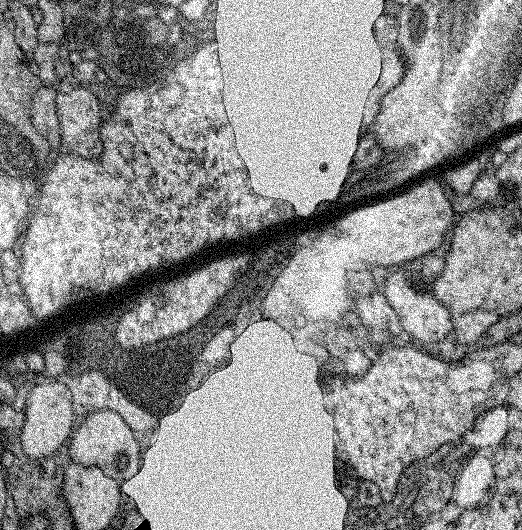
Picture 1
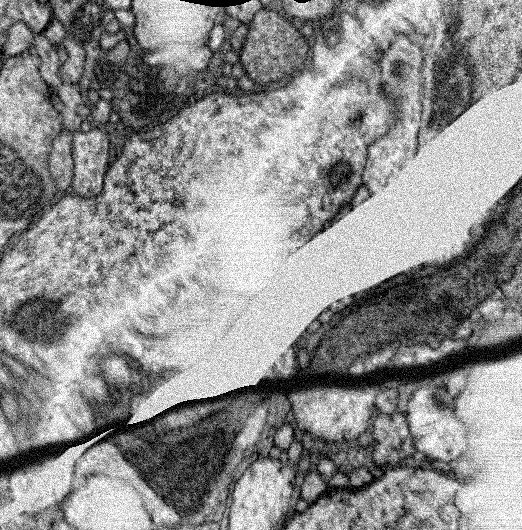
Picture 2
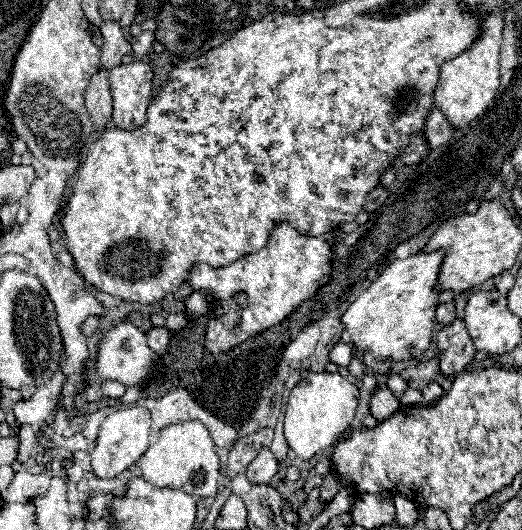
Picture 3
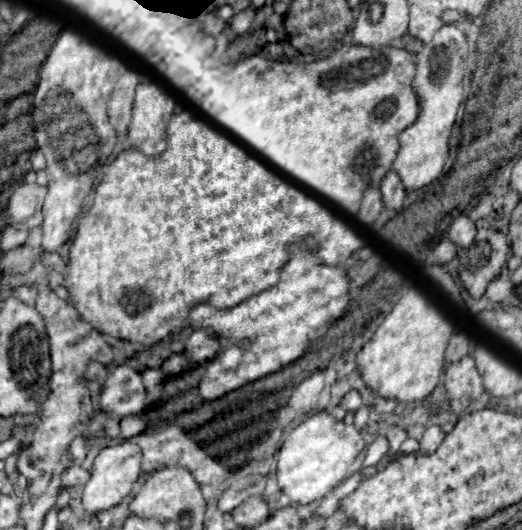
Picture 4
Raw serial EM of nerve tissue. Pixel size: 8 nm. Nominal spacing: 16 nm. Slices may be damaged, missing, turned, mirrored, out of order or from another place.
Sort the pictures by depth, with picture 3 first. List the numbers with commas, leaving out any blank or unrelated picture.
3, 2, 1, 4

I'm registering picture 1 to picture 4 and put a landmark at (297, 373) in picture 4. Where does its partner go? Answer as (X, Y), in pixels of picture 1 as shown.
(207, 331)

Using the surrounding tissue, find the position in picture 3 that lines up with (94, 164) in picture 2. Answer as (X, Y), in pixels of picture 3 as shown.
(135, 96)

